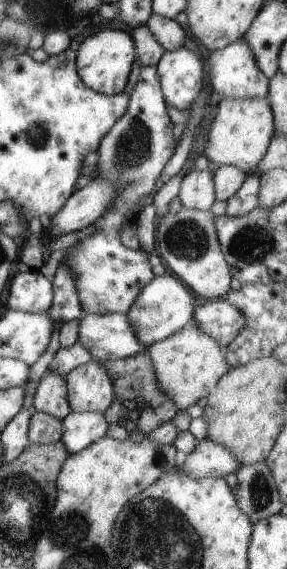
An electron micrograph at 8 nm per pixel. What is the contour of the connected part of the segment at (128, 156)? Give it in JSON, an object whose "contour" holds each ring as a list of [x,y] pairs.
{"contour":[[[157,65],[142,66],[141,73],[137,85],[132,90],[131,98],[127,112],[111,127],[111,130],[101,138],[97,154],[99,159],[95,166],[96,175],[92,178],[107,178],[113,180],[119,186],[119,194],[115,196],[115,202],[95,220],[95,231],[71,246],[70,250],[63,257],[61,262],[65,262],[73,276],[75,276],[75,288],[79,292],[79,300],[86,314],[104,315],[109,313],[125,314],[129,312],[131,304],[135,302],[136,296],[153,280],[156,276],[151,271],[149,263],[149,255],[141,249],[130,249],[121,242],[120,229],[125,224],[135,220],[140,213],[140,199],[146,198],[152,193],[163,168],[165,168],[169,158],[173,156],[177,142],[173,133],[177,130],[176,126],[171,122],[169,114],[167,114],[167,103],[159,84],[159,76],[157,76]]]}

